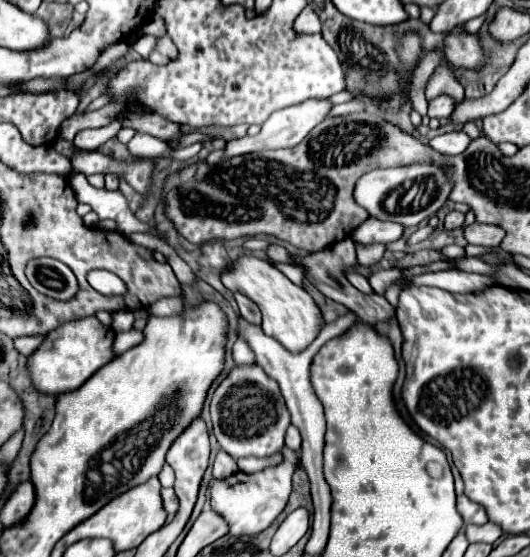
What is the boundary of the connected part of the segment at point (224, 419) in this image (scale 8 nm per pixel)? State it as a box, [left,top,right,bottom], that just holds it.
[210,363,290,459]

